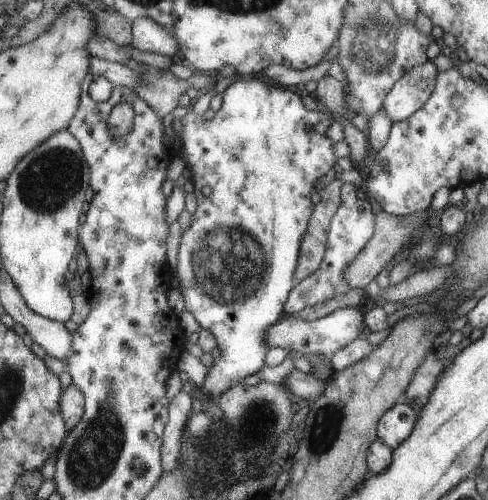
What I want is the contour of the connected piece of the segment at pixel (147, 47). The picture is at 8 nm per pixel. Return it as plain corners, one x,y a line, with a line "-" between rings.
141,17
132,21
133,48
153,54
178,59
178,44
174,36
151,18

